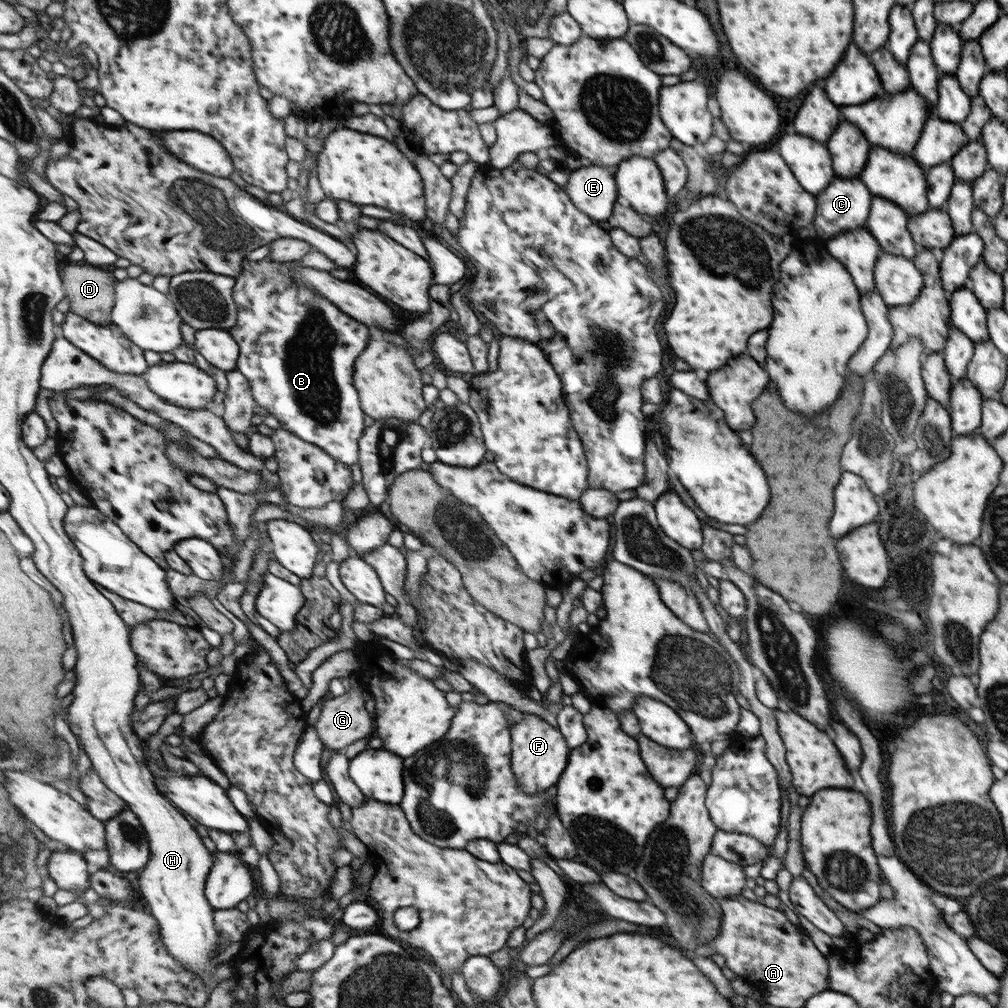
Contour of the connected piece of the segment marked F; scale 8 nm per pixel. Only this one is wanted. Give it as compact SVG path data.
M522 711L521 714L522 719L511 728L515 777L518 778L520 790L523 792L542 794L550 790L552 786L557 786L559 776L566 768L569 748L565 746L559 729L549 724L542 716Z

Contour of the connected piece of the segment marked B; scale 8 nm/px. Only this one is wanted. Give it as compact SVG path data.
M265 258L259 262L250 262L247 259L243 266L243 273L241 276L236 276L237 283L233 296L238 306L237 325L228 331L235 337L235 340L238 341L241 348L238 370L250 380L257 404L266 408L270 414L276 417L281 427L302 437L303 440L311 441L313 444L319 445L339 462L351 466L351 464L360 462L360 439L366 431L366 412L363 410L359 392L357 392L357 388L355 388L354 374L358 358L362 356L366 348L370 346L370 338L372 337L373 329L371 328L371 330L369 330L365 324L355 321L354 317L348 316L343 312L343 309L340 309L322 294L315 293L315 290L304 289L303 286L295 284L295 282L291 280L291 273L297 271L297 269L301 269L301 265L297 261L281 264L276 261L269 262Z

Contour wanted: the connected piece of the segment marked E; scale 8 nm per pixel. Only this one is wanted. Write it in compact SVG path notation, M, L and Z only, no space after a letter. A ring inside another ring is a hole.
M591 164L568 171L564 188L572 203L591 220L607 224L607 216L612 214L616 185L614 173L615 167Z

